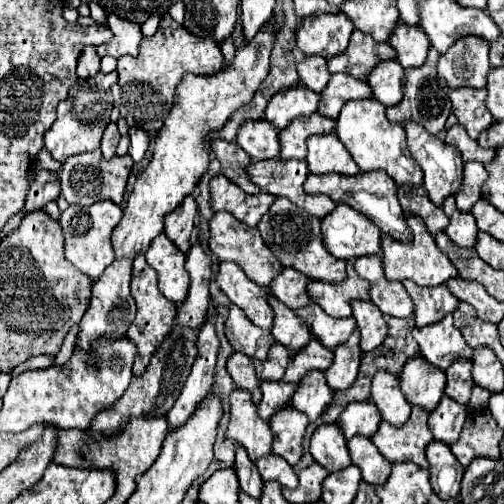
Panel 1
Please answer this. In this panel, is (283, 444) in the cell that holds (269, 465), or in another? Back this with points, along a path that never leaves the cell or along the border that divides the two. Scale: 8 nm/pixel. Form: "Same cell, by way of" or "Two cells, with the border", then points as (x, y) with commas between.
Two cells, with the border (273, 453), (277, 454), (278, 456), (281, 456), (286, 462), (288, 462), (288, 464), (290, 464), (290, 466), (294, 467)

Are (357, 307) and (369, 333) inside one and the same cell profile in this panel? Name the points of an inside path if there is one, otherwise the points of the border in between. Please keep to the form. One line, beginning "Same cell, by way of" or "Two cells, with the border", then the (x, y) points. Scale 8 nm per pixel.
Same cell, by way of (372, 322)

